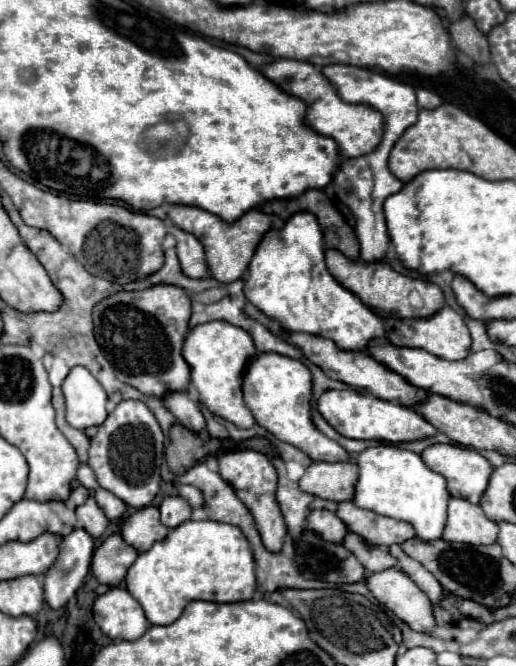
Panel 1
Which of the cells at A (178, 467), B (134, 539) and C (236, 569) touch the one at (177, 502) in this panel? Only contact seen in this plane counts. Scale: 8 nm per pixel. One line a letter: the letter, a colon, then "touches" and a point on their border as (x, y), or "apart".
A: apart
B: touches (161, 521)
C: touches (180, 524)

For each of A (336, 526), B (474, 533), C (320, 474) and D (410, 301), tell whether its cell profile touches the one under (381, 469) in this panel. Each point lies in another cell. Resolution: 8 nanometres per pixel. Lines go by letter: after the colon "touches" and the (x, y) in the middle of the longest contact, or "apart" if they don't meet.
A: apart
B: touches (446, 517)
C: touches (356, 482)
D: apart

